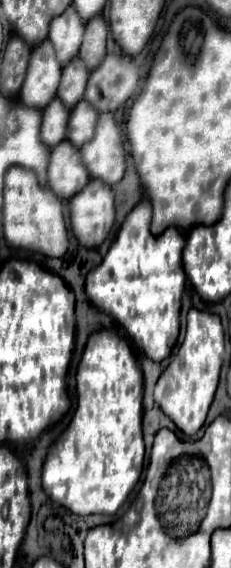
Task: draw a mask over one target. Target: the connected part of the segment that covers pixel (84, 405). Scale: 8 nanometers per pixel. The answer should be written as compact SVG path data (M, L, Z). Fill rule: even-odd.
M116 329L90 335L78 365L78 407L68 429L52 445L42 485L52 501L76 515L114 515L140 479L142 439L142 369L129 341Z

